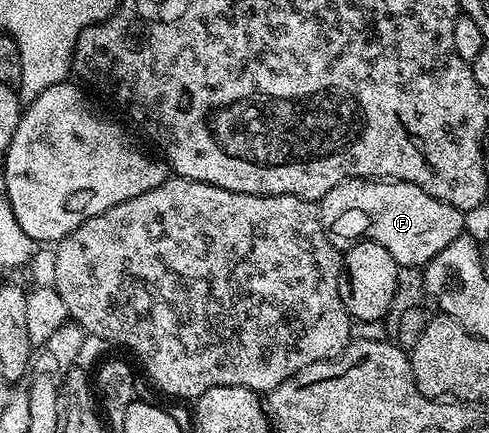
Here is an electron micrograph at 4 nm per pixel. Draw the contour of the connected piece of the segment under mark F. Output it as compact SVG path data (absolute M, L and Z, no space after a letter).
M345 180L340 186L332 186L317 206L324 234L328 234L332 246L345 250L362 240L371 240L384 246L402 270L421 269L464 232L464 214L459 208L448 206L420 186L405 184L403 180Z

